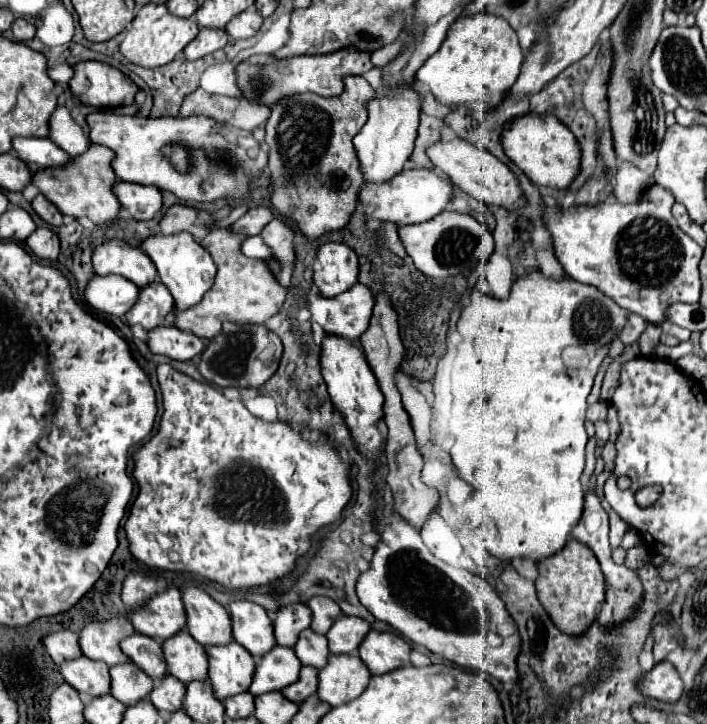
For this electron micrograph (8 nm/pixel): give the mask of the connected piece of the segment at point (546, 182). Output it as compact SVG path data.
M524 114L506 122L500 134L500 142L504 154L534 182L540 186L554 186L554 188L568 188L580 172L580 146L576 146L576 138L572 132L556 118L556 116L542 116L542 114Z

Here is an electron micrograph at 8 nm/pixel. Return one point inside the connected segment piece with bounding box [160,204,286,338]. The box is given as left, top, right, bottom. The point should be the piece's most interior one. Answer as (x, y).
(245, 291)

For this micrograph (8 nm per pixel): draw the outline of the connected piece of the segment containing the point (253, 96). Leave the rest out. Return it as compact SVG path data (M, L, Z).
M346 46L340 52L330 52L322 56L294 56L286 60L276 60L270 54L260 54L248 58L238 66L238 88L242 92L242 98L274 106L280 98L302 92L314 92L320 96L342 94L342 78L346 74L366 74L370 68L370 52L356 50L354 46Z

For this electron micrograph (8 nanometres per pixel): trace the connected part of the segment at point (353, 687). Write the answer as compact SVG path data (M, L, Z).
M356 654L330 656L328 666L318 672L318 696L330 706L358 698L370 680L368 666Z

